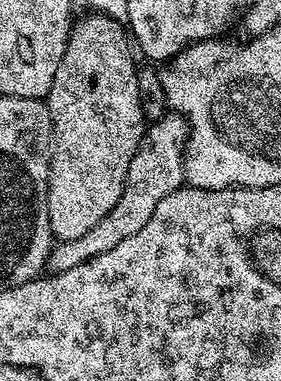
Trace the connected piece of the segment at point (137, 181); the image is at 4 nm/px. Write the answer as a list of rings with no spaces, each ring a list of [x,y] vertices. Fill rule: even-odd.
[[[157,127],[150,128],[141,136],[141,142],[133,156],[133,163],[127,167],[125,190],[123,195],[119,195],[119,203],[115,203],[115,207],[111,207],[111,211],[107,215],[103,215],[103,219],[99,219],[99,223],[95,223],[95,227],[91,227],[91,231],[87,231],[87,235],[79,235],[79,239],[71,239],[70,241],[57,241],[50,249],[47,262],[47,269],[50,274],[71,271],[71,267],[79,267],[84,261],[90,261],[99,255],[103,255],[103,251],[111,251],[111,247],[115,247],[115,243],[123,243],[123,239],[135,235],[135,231],[140,231],[145,226],[147,219],[151,219],[155,207],[159,207],[160,201],[168,193],[182,188],[185,176],[184,148],[186,138],[184,136],[172,137],[169,133],[161,134],[155,128]]]

